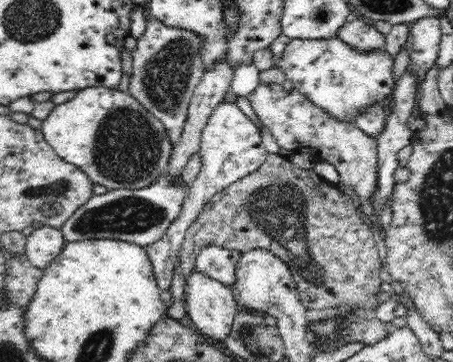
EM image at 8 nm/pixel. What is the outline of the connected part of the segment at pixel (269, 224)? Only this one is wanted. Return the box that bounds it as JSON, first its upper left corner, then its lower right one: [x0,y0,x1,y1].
[174,154,381,310]

